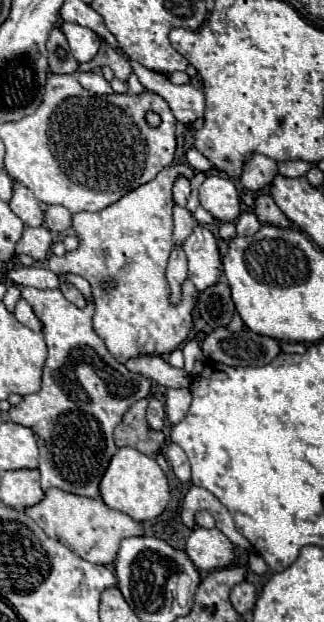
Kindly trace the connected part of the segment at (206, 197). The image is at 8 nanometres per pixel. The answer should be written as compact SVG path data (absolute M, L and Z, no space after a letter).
M208 175L200 185L200 205L218 221L236 221L240 215L240 197L228 177Z

